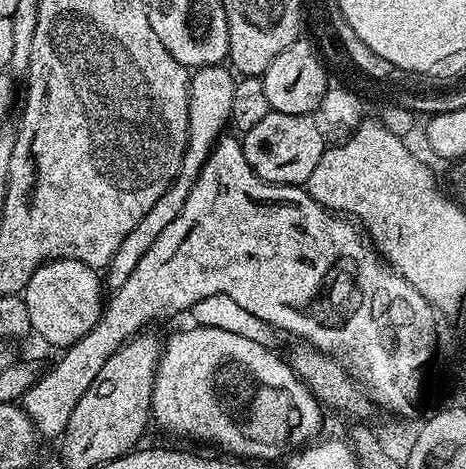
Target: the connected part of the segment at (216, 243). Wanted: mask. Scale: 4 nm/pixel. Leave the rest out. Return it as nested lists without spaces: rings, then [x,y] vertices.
[[[223,134],[218,137],[183,210],[145,251],[124,284],[113,289],[114,297],[105,301],[102,317],[96,326],[88,330],[84,338],[65,349],[59,355],[62,357],[47,372],[45,369],[22,395],[20,407],[34,423],[39,437],[46,439],[47,436],[54,441],[61,437],[68,426],[68,418],[72,418],[72,410],[76,410],[76,402],[84,398],[84,390],[88,390],[96,374],[100,374],[100,366],[104,366],[104,362],[108,362],[120,346],[139,335],[145,324],[166,320],[177,312],[189,313],[196,302],[213,296],[232,298],[236,306],[244,306],[248,314],[260,318],[279,333],[291,332],[311,349],[325,353],[331,361],[339,360],[337,363],[365,389],[369,399],[377,407],[379,404],[380,409],[388,413],[391,408],[408,408],[408,402],[416,391],[416,362],[407,362],[406,368],[402,368],[395,355],[383,347],[382,327],[377,321],[381,309],[377,304],[393,302],[406,312],[422,312],[427,311],[426,301],[378,255],[367,237],[349,219],[316,202],[305,187],[264,182],[254,173],[252,166],[248,166],[242,141],[237,135],[234,136]]]

